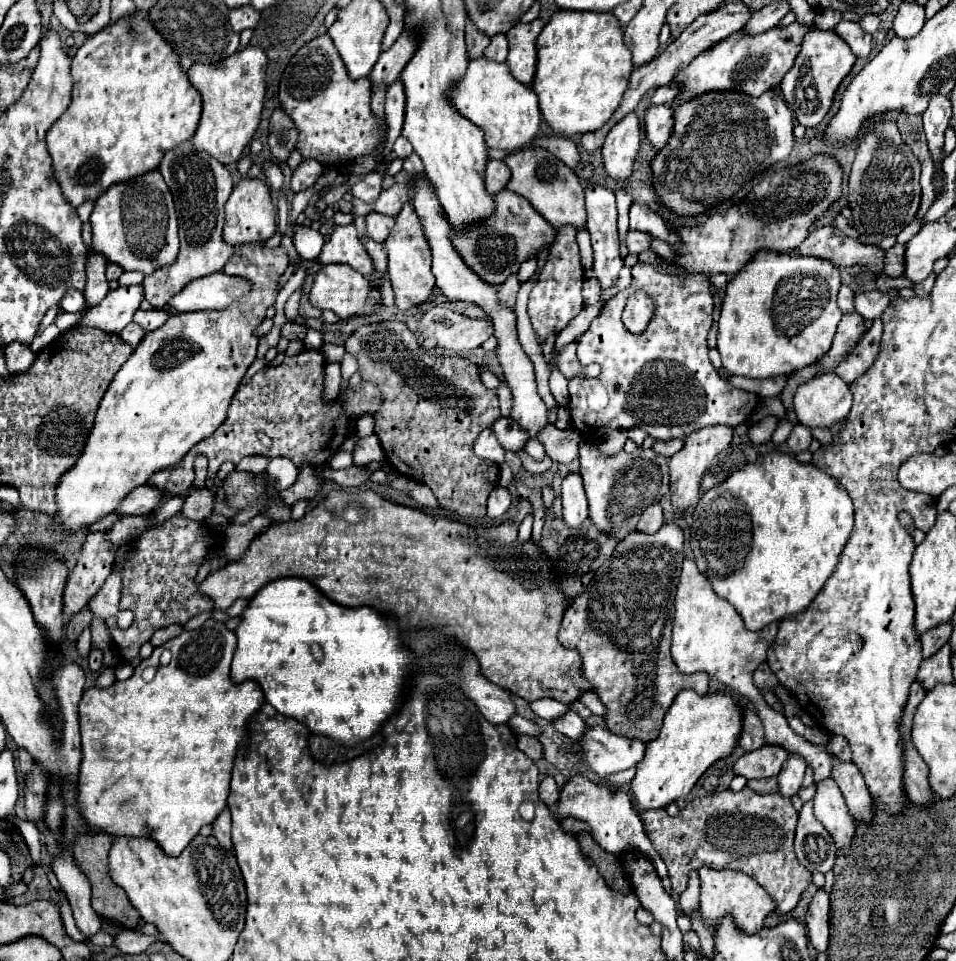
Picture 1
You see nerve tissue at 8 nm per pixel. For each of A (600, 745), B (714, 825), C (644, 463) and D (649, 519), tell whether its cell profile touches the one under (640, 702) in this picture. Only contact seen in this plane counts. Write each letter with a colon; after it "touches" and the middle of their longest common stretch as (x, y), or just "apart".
A: touches (626, 736)
B: apart
C: touches (628, 535)
D: touches (650, 533)

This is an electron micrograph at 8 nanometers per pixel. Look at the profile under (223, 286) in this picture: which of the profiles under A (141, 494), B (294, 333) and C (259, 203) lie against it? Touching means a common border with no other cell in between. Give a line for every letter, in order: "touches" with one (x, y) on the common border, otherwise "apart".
A: apart
B: apart
C: apart

